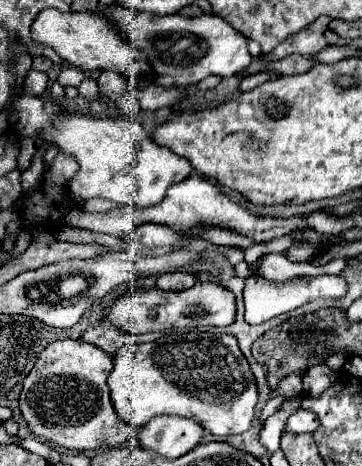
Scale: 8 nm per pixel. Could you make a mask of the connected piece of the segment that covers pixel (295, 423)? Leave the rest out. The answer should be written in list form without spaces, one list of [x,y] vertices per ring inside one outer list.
[[[297,410],[295,414],[291,414],[287,418],[287,430],[295,432],[295,434],[313,432],[317,426],[319,426],[319,418],[309,410]]]

